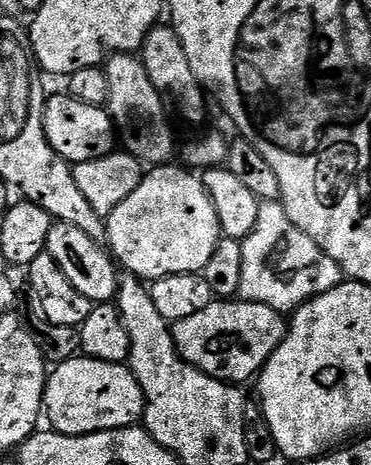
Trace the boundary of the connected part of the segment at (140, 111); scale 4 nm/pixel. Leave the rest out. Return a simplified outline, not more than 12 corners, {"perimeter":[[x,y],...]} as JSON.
{"perimeter":[[133,54],[103,71],[124,151],[145,166],[173,156],[159,90]]}

